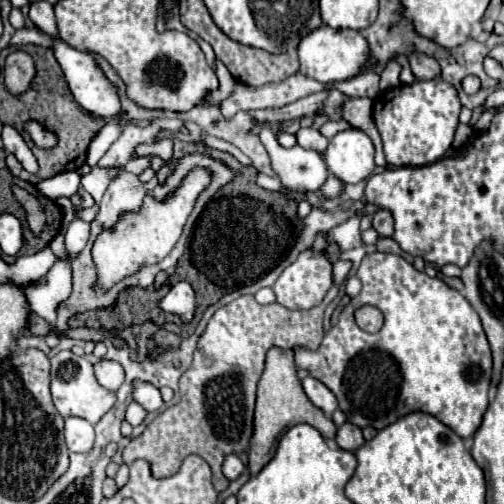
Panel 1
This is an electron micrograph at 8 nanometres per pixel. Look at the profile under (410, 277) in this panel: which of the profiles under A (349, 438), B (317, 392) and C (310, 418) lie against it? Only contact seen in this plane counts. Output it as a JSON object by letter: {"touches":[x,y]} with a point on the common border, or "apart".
{"A":{"touches":[355,425]},"B":{"touches":[326,387]},"C":{"touches":[294,360]}}

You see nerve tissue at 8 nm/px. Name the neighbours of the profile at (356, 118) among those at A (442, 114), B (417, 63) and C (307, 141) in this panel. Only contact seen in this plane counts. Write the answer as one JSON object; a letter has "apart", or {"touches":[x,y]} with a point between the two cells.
{"A":{"touches":[378,133]},"B":"apart","C":"apart"}

